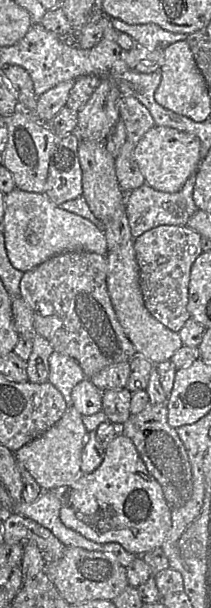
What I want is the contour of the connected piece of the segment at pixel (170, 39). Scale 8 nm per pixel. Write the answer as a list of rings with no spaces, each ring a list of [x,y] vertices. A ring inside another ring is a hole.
[[[111,19],[114,29],[131,36],[137,45],[149,50],[165,48],[170,44],[183,41],[187,34],[173,33],[153,24],[127,24],[120,19]]]

